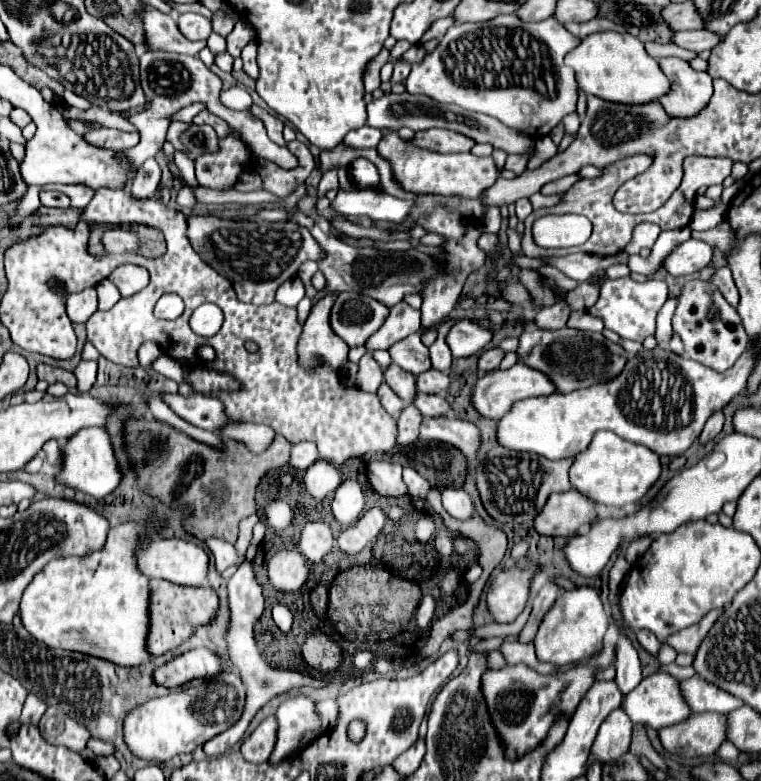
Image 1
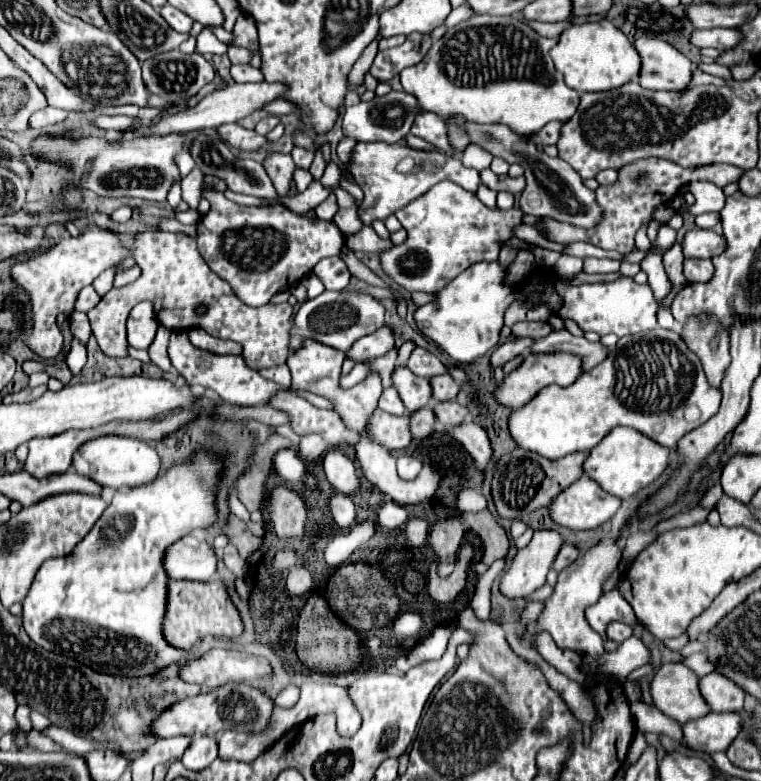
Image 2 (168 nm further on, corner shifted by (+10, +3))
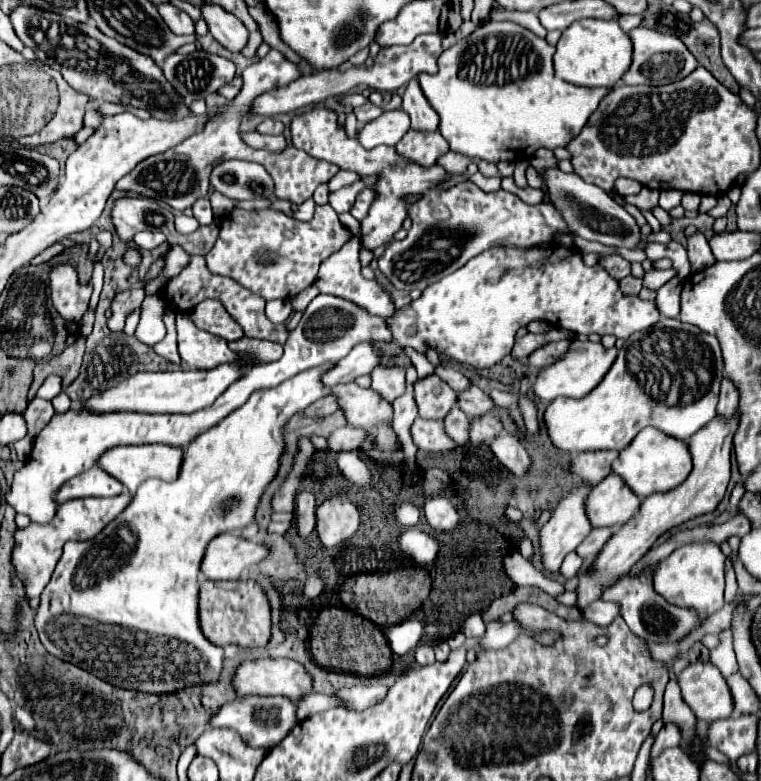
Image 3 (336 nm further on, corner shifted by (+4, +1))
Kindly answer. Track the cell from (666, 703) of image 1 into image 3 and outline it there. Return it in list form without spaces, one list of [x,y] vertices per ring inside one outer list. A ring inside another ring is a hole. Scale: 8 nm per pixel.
[[[691,663],[679,675],[677,683],[681,687],[683,701],[691,707],[699,721],[717,721],[729,717],[733,711],[733,699],[729,687],[711,663]]]

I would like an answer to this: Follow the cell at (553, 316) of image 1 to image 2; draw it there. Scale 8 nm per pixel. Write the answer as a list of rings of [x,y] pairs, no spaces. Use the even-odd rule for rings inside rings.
[[[523,321],[523,323],[515,323],[513,325],[513,335],[515,337],[531,337],[531,339],[541,339],[547,337],[551,333],[551,325],[549,323],[533,323],[533,321]]]

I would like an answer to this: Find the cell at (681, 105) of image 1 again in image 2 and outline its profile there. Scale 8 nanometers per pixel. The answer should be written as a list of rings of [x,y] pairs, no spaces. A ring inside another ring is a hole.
[[[639,37],[633,41],[641,57],[639,85],[655,91],[683,91],[691,81],[691,61],[661,39]]]

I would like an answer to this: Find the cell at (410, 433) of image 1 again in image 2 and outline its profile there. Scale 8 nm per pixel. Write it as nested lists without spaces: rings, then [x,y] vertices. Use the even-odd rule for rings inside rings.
[[[431,407],[417,411],[411,415],[411,431],[415,439],[425,439],[435,431],[435,413]]]

